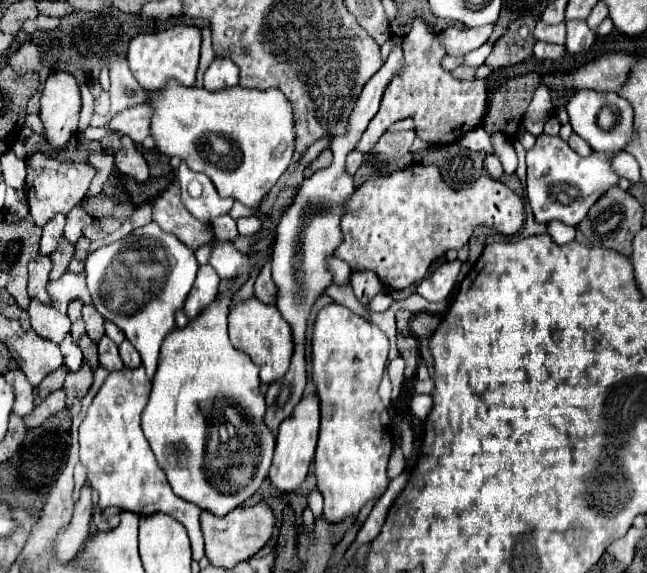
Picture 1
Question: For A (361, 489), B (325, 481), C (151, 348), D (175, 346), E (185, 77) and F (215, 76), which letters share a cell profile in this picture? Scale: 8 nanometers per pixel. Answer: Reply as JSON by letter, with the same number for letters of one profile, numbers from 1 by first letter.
{"A":1,"B":1,"C":2,"D":3,"E":4,"F":5}

